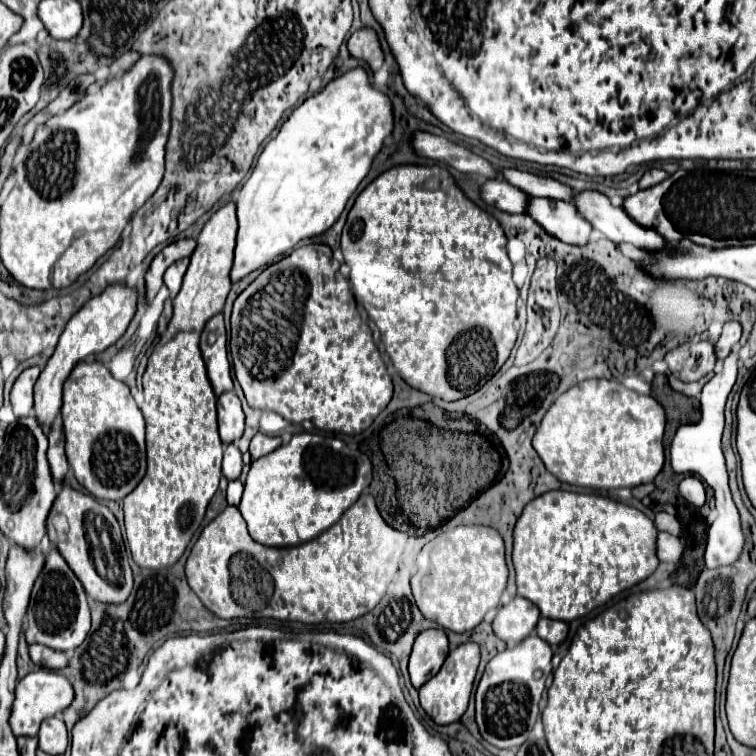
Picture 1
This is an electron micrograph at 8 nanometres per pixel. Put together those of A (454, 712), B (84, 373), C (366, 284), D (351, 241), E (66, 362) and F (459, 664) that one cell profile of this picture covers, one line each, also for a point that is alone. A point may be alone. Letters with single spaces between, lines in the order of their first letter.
A F
B
C D
E

